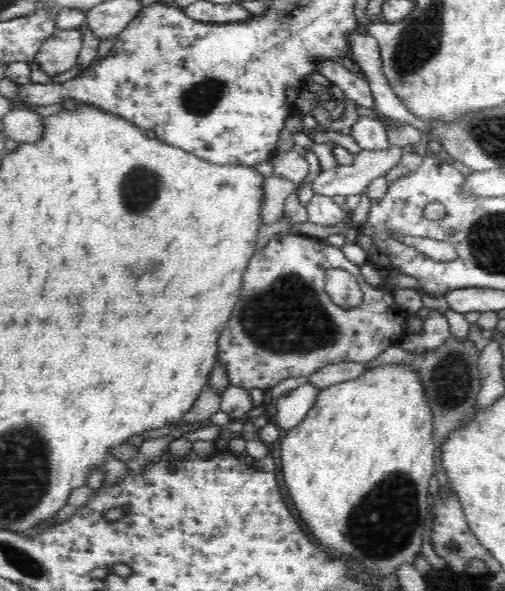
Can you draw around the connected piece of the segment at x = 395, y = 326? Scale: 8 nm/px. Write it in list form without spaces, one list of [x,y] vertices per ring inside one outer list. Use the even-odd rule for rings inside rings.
[[[297,234],[273,236],[272,239],[267,242],[266,246],[262,250],[259,250],[253,257],[252,262],[249,263],[248,269],[242,275],[241,299],[237,302],[237,307],[235,307],[235,311],[233,311],[233,317],[227,321],[227,327],[223,329],[223,333],[221,333],[221,337],[219,337],[219,363],[225,367],[230,385],[233,387],[242,387],[243,389],[257,387],[257,389],[265,391],[266,388],[271,389],[275,387],[275,385],[277,385],[279,381],[283,381],[283,379],[289,379],[289,377],[310,376],[312,373],[315,373],[315,371],[325,367],[327,364],[349,360],[365,363],[366,361],[375,359],[379,354],[382,354],[387,347],[399,345],[401,338],[405,335],[403,322],[407,319],[407,313],[395,303],[393,294],[390,290],[385,289],[383,286],[374,287],[366,282],[359,268],[360,267],[355,263],[346,259],[342,248],[337,248],[336,246],[329,244],[325,239],[300,236]],[[330,269],[344,269],[355,277],[360,285],[361,291],[363,292],[363,301],[361,301],[361,305],[357,305],[357,307],[353,307],[353,309],[343,309],[333,303],[333,300],[330,299],[329,294],[324,288],[324,275]]]

